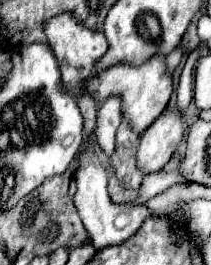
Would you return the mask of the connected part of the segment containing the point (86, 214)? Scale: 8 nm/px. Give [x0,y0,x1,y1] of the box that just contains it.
[75,149,153,249]

